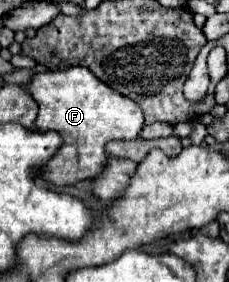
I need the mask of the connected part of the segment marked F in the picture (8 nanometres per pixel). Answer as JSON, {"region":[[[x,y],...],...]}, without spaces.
{"region":[[[87,68],[41,72],[31,78],[27,92],[39,104],[37,130],[55,130],[63,136],[59,152],[55,152],[55,156],[39,170],[39,178],[53,186],[67,186],[95,178],[107,160],[105,144],[111,140],[135,140],[143,128],[143,112],[139,104],[95,80]]]}

